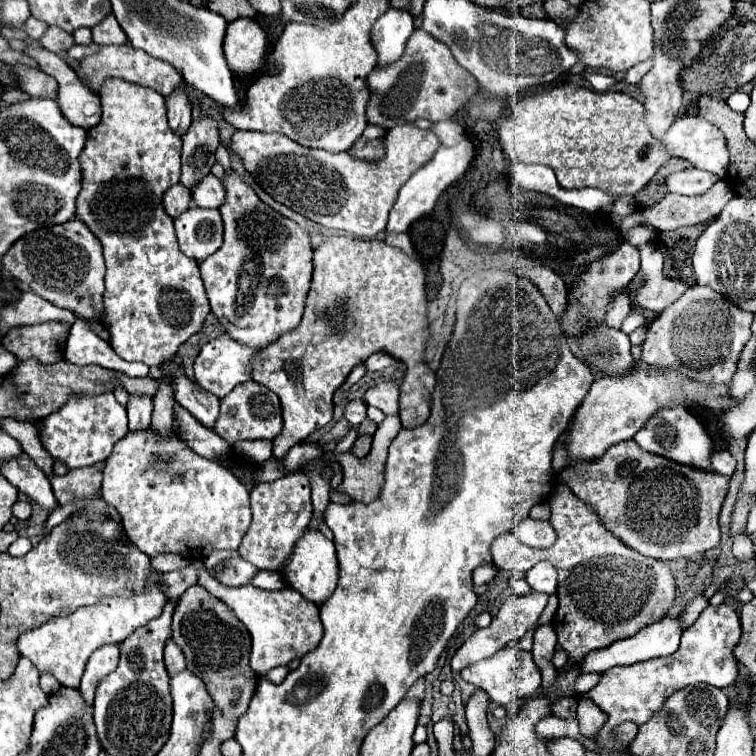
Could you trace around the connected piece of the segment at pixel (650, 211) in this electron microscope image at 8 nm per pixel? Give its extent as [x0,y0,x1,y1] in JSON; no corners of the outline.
[632,182,732,232]

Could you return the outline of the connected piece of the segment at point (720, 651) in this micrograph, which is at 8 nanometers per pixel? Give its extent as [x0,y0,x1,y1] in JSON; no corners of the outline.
[588,600,740,752]

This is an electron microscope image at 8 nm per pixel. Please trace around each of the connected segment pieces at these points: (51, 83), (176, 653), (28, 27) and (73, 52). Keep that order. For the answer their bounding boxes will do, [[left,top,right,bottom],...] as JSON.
[[14,66,58,100],[164,640,186,676],[24,18,48,40],[68,44,100,60]]

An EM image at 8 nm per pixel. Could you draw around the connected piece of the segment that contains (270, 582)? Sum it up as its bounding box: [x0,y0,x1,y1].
[250,572,286,590]

